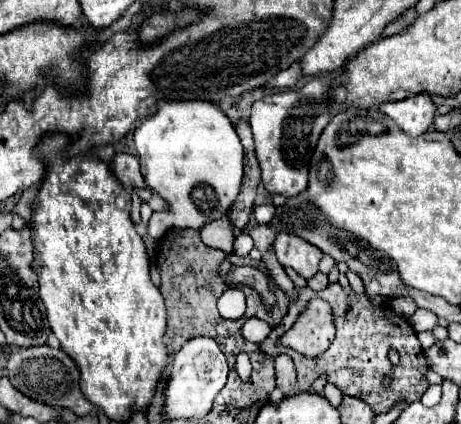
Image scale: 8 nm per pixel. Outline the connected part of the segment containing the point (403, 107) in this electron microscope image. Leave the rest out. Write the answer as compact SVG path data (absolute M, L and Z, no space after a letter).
M427 93L407 97L403 101L385 101L379 105L381 113L389 115L403 133L417 137L427 131L435 117L435 103Z

